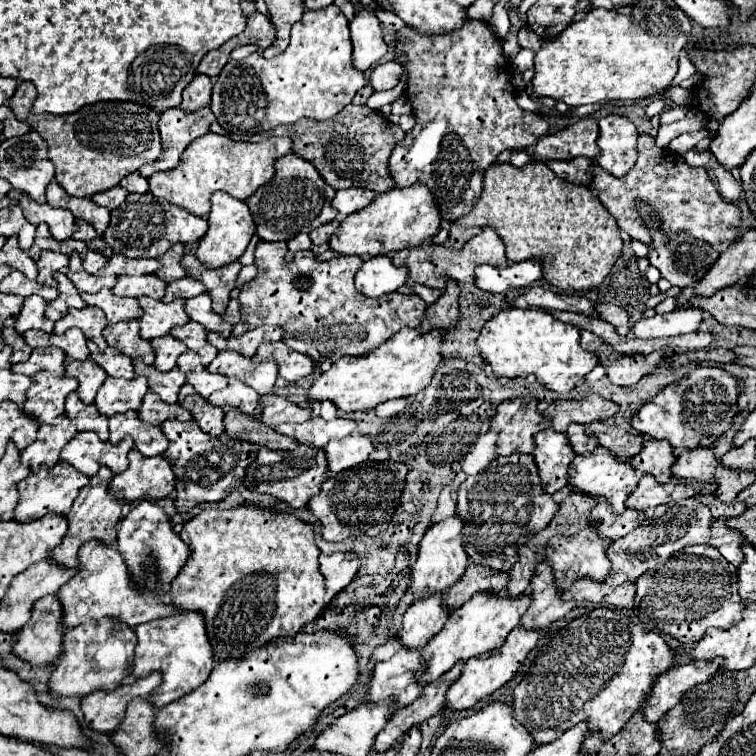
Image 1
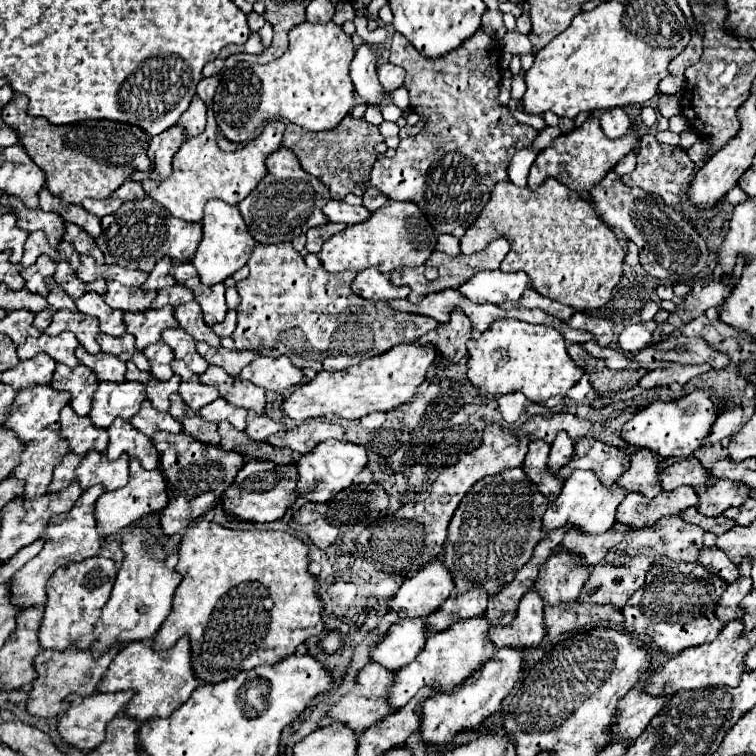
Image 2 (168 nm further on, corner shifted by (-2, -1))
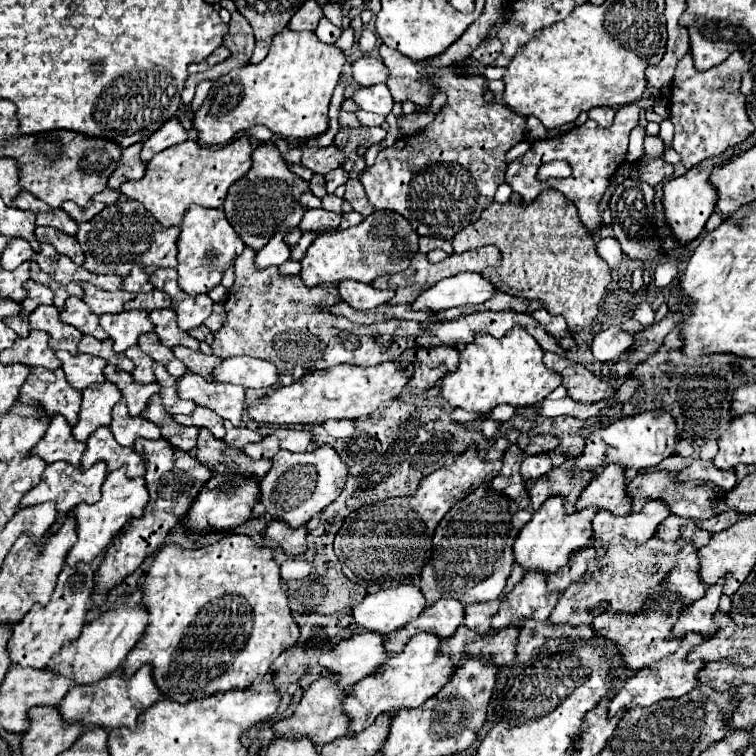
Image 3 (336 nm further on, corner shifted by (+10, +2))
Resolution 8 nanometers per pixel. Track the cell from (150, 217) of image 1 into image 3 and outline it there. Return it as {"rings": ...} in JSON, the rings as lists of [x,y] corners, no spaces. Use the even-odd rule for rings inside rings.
{"rings":[[[126,200],[118,204],[106,206],[92,222],[84,222],[78,226],[76,240],[84,250],[86,262],[82,264],[88,272],[94,274],[116,274],[116,276],[128,276],[132,266],[168,266],[176,268],[176,240],[178,240],[180,228],[164,228],[160,222],[148,214],[148,210],[136,202]]]}

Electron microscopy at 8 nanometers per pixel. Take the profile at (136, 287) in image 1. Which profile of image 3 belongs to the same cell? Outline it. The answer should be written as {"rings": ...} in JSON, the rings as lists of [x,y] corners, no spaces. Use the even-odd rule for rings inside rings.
{"rings":[[[82,282],[82,288],[84,288],[82,300],[98,316],[102,316],[102,314],[118,314],[118,312],[124,310],[124,302],[128,302],[128,300],[134,298],[134,294],[128,294],[128,292],[122,292],[118,296],[112,296],[110,292],[98,290],[96,286],[86,284],[86,282]]]}

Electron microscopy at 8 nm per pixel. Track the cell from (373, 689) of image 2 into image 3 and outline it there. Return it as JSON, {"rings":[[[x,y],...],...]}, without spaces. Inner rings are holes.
{"rings":[[[322,676],[308,688],[304,688],[302,700],[296,708],[296,712],[280,722],[274,724],[276,738],[310,738],[316,746],[324,746],[348,732],[348,716],[342,714],[340,706],[346,692],[336,686],[334,676]]]}

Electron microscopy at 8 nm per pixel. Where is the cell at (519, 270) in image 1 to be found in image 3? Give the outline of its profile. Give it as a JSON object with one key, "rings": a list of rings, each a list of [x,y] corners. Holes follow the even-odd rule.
{"rings":[[[464,272],[452,278],[440,280],[436,286],[420,294],[412,302],[412,310],[448,310],[464,304],[482,304],[496,294],[496,288],[480,274]]]}

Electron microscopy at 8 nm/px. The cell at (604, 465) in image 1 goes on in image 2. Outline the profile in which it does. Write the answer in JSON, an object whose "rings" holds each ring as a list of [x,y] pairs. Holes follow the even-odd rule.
{"rings":[[[572,471],[572,475],[564,481],[562,493],[556,501],[548,505],[548,511],[544,513],[544,529],[556,529],[566,523],[572,523],[574,527],[586,531],[586,533],[604,533],[616,523],[616,507],[624,501],[626,493],[620,489],[620,485],[602,485],[602,481],[592,471]]]}

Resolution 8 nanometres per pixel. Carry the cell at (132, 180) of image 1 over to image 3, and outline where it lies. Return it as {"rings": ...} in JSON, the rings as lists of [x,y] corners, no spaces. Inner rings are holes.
{"rings":[[[106,188],[104,192],[94,194],[94,196],[92,196],[92,200],[96,200],[96,202],[104,202],[104,204],[116,204],[116,202],[120,202],[120,200],[122,200],[120,196],[122,196],[122,194],[120,194],[118,190],[110,190],[110,188]]]}

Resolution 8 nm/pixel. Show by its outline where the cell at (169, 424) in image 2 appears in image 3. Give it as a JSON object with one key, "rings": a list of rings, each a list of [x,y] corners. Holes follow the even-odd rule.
{"rings":[[[118,402],[112,408],[110,430],[120,446],[132,446],[136,438],[148,438],[148,440],[160,438],[160,428],[142,416],[130,416],[124,402]]]}

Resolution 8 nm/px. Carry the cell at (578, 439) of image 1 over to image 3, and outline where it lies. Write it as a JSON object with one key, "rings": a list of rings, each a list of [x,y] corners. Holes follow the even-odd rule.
{"rings":[[[546,454],[546,456],[526,456],[520,470],[522,470],[524,480],[534,480],[534,478],[548,474],[548,470],[552,470],[550,454]]]}

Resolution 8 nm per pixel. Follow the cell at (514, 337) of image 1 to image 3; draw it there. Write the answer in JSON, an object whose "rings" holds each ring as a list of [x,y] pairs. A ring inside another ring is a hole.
{"rings":[[[520,326],[508,330],[504,338],[478,334],[474,342],[460,352],[458,370],[444,376],[440,396],[448,400],[452,408],[462,408],[478,418],[490,416],[490,412],[500,404],[512,408],[536,406],[562,384],[562,378],[544,366],[542,356],[544,350],[526,330],[520,330]]]}

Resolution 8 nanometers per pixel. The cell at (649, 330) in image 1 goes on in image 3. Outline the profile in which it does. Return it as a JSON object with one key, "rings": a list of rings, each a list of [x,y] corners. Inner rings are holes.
{"rings":[[[612,326],[594,336],[590,350],[596,362],[618,362],[620,354],[630,350],[632,340],[634,338],[628,332],[624,332],[618,326]]]}

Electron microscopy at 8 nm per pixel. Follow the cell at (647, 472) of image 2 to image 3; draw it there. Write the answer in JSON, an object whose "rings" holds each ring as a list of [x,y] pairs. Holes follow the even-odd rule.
{"rings":[[[610,464],[604,468],[602,474],[598,474],[580,494],[576,502],[576,510],[584,508],[596,508],[596,510],[608,510],[616,516],[624,516],[630,512],[632,498],[626,494],[624,484],[624,470],[618,464]]]}

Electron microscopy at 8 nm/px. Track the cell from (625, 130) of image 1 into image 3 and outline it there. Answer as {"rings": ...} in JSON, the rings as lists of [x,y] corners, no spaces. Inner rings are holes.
{"rings":[[[598,106],[598,108],[592,108],[592,110],[588,112],[588,116],[590,116],[592,120],[596,120],[600,126],[612,126],[614,114],[616,114],[616,110],[614,110],[614,108],[608,108],[608,106]]]}

